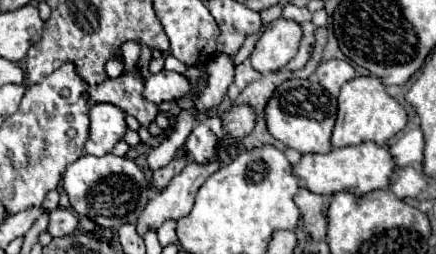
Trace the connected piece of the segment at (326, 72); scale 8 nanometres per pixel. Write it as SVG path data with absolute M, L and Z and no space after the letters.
M329 59L329 61L321 61L317 67L317 77L319 83L331 93L331 95L339 95L341 87L351 81L355 77L355 69L341 59Z

